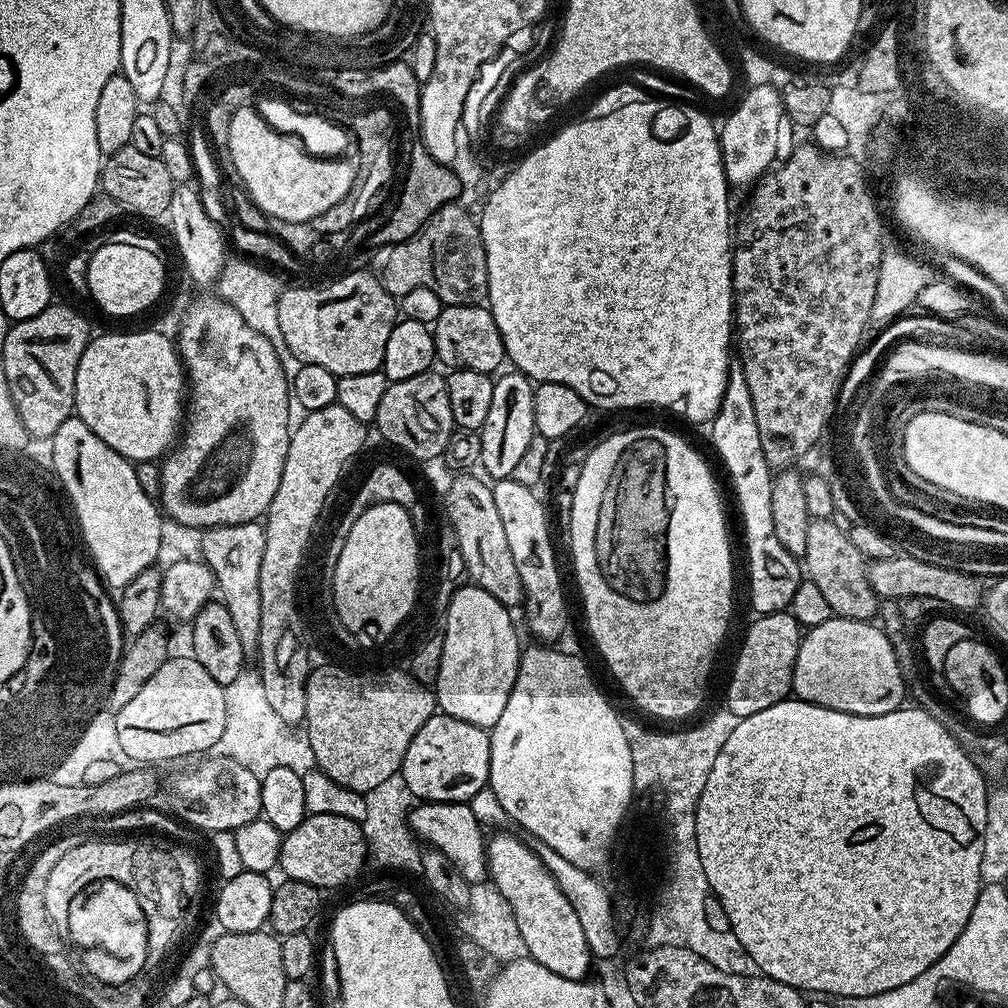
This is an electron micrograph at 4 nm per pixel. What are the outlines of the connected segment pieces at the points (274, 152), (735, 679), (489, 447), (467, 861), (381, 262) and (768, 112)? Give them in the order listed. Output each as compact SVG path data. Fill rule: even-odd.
M245 106L238 109L230 119L229 146L233 155L234 166L237 167L239 183L244 183L243 191L251 196L253 203L267 215L274 219L284 219L286 222L306 223L318 218L318 214L326 214L330 206L338 206L346 194L354 186L356 169L355 159L349 158L325 158L311 156L304 149L304 144L294 136L288 136L284 132L274 130L259 114L255 107Z
M788 610L765 612L755 619L740 644L732 677L728 680L726 706L738 717L758 714L758 710L766 710L766 706L774 706L779 700L789 699L792 671L802 639L799 634L800 624Z
M508 370L501 380L497 379L492 385L490 414L486 414L486 422L478 431L482 438L479 467L485 468L493 481L509 479L514 466L522 459L526 446L530 446L530 438L537 435L534 426L533 381L523 372L515 370Z
M420 802L408 816L408 824L431 847L437 848L450 862L459 868L469 882L480 882L488 876L488 853L486 835L480 829L480 820L476 817L473 805L468 802L447 804L446 802Z
M453 202L439 208L428 223L408 240L387 244L375 253L371 267L392 297L399 298L419 288L434 290L446 306L480 304L487 297L486 250L480 226L477 217L460 206Z
M771 82L757 83L754 88L740 100L740 105L727 113L726 126L718 133L720 137L720 153L724 159L724 177L733 189L751 189L761 176L765 175L777 163L776 151L780 148L780 123L785 123L784 103L780 97L781 89L775 88Z

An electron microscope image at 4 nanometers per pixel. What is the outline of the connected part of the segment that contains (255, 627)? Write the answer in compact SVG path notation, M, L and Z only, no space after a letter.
M260 522L205 528L202 531L200 559L207 564L216 580L218 596L230 610L238 639L242 641L245 653L252 654L259 649L262 630L262 594L258 590L258 578L262 574L262 554L266 550L266 534Z

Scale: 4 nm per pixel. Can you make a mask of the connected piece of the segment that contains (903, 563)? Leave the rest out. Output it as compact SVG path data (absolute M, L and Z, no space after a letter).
M897 554L889 560L874 560L868 564L870 586L876 591L877 597L896 596L921 597L925 601L941 600L952 608L972 608L981 603L986 588L977 577L959 572L956 569L944 568L941 565L927 564L918 558L905 554Z

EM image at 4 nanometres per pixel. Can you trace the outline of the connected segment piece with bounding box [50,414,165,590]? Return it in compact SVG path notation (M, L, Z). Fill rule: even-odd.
M74 414L66 422L62 422L62 426L58 426L56 433L50 437L51 444L51 467L74 509L84 543L89 548L91 563L109 589L125 588L130 582L134 582L134 578L138 578L138 574L142 574L142 570L157 563L158 542L162 539L162 522L165 519L157 501L142 490L133 461L106 446L106 442L102 442L102 438L98 438L98 434L94 434L94 430L90 430L90 426L86 426L86 422L82 422L79 416Z

